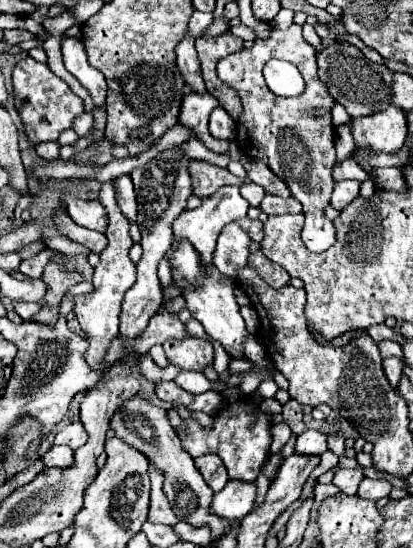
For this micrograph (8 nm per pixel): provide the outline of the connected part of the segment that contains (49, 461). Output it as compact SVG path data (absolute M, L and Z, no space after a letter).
M54 445L44 457L44 465L46 467L58 467L58 469L64 469L64 467L70 467L72 465L72 459L74 459L74 451L70 447L64 447L64 445Z

